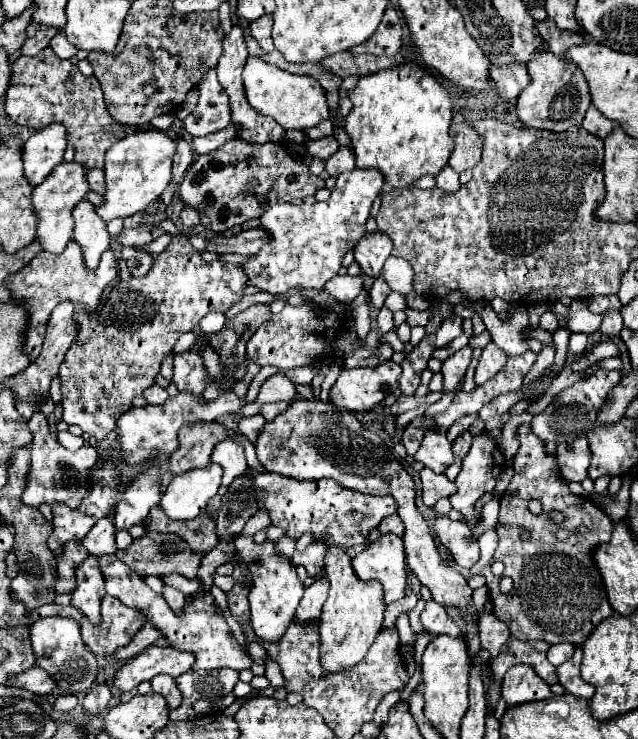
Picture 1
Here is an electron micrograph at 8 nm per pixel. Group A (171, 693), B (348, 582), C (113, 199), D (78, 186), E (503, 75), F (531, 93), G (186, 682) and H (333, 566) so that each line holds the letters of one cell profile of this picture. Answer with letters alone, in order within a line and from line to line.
A
B H
C
D
E
F
G

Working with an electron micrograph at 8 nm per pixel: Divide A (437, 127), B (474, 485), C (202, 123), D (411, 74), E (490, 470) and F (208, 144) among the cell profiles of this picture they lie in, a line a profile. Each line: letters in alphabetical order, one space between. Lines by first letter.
A D
B E
C
F

